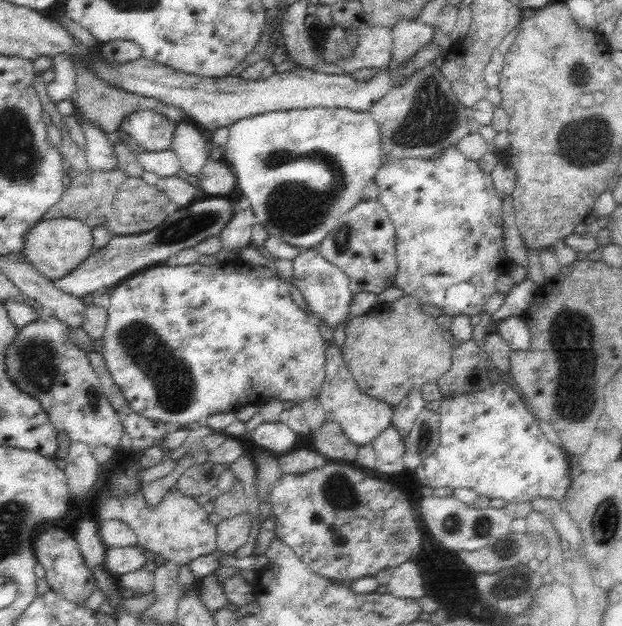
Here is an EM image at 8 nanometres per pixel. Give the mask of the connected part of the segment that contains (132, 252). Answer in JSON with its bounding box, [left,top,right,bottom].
[52,196,233,298]

